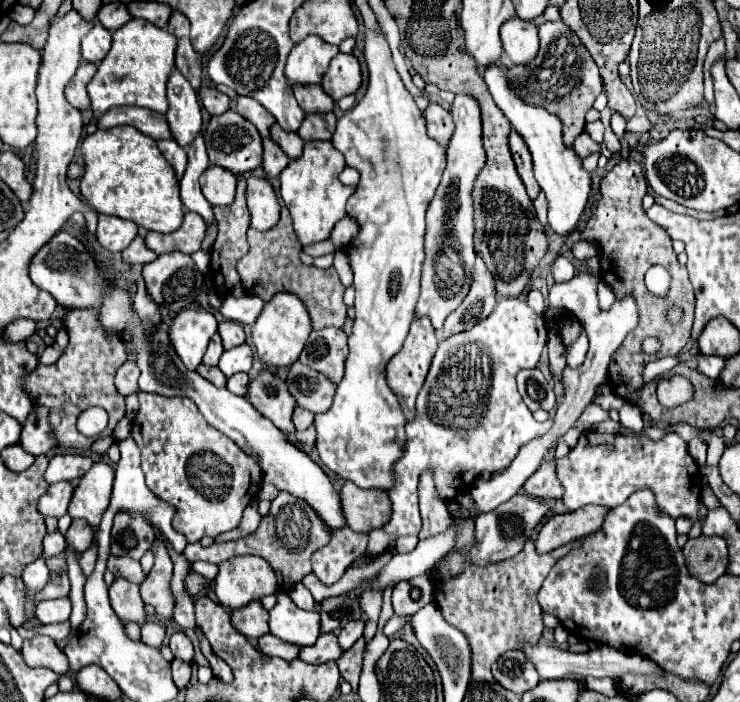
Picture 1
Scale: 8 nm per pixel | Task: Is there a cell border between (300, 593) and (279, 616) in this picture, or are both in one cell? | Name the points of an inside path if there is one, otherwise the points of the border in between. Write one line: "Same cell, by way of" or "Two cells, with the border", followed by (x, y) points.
Two cells, with the border (288, 592), (288, 595), (290, 595), (292, 601), (300, 609), (305, 609), (306, 611), (315, 611), (318, 609)

